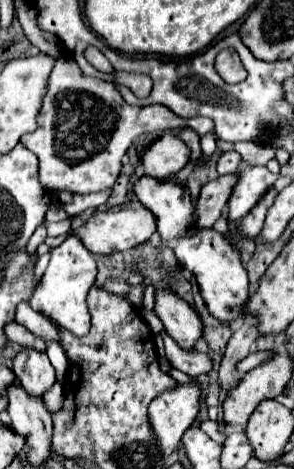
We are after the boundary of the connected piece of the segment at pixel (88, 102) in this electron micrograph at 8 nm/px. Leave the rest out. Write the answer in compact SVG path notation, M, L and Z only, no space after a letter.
M59 57L57 59L57 63L55 63L55 67L53 67L53 71L49 75L49 81L47 81L47 93L43 95L41 109L37 113L37 129L33 133L23 135L21 143L29 151L33 151L37 155L37 159L39 159L39 177L41 177L41 185L45 187L45 191L49 191L49 193L69 191L69 193L77 193L77 195L87 195L87 193L95 193L95 191L103 191L107 187L113 187L113 183L117 181L119 171L121 171L121 159L123 159L125 151L129 149L129 145L133 143L133 139L137 139L143 133L179 131L183 127L191 127L201 137L207 135L207 133L213 133L213 137L219 143L221 151L235 150L250 165L265 166L271 159L275 158L275 150L269 145L259 145L253 142L230 143L221 141L215 135L211 119L205 119L205 117L177 119L177 115L173 115L165 105L147 105L147 107L127 105L123 101L121 93L109 81L83 75L77 61L71 59L71 57Z

